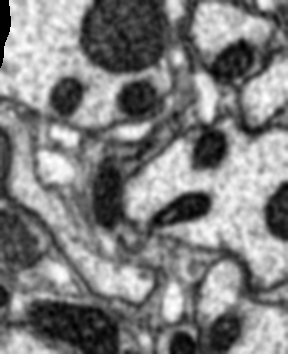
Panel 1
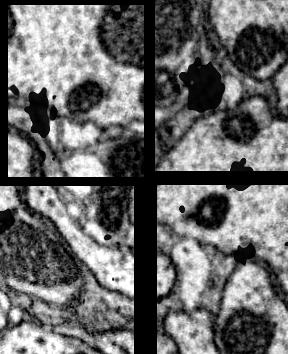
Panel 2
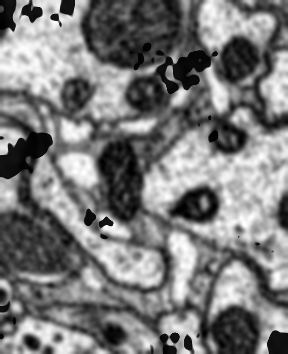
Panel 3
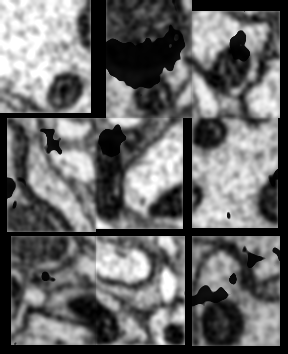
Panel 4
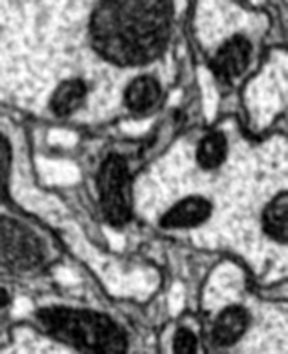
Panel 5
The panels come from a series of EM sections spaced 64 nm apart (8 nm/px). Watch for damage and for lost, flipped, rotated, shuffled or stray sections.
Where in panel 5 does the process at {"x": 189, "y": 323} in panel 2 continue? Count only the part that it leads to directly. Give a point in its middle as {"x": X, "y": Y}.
{"x": 180, "y": 339}

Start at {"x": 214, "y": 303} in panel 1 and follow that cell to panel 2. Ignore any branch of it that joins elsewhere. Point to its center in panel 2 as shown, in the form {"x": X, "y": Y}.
{"x": 261, "y": 338}

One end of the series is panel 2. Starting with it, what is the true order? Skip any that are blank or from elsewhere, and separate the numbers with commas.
2, 3, 4, 5, 1

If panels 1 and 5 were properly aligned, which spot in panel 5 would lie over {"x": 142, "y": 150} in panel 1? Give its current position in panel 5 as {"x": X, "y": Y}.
{"x": 143, "y": 148}

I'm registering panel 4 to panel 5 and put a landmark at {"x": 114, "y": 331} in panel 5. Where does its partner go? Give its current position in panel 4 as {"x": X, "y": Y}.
{"x": 104, "y": 316}

